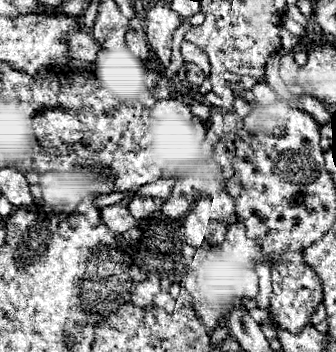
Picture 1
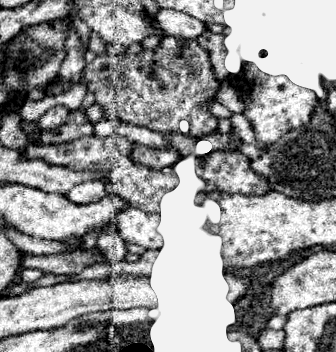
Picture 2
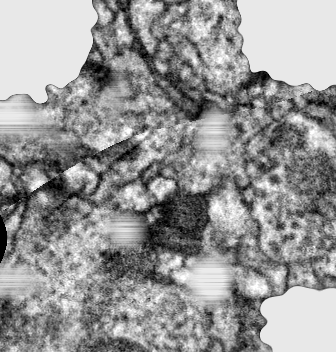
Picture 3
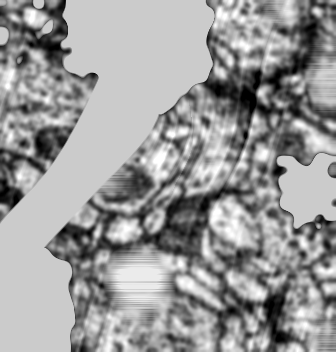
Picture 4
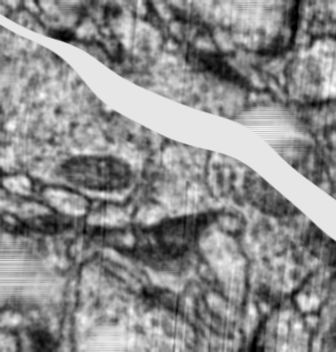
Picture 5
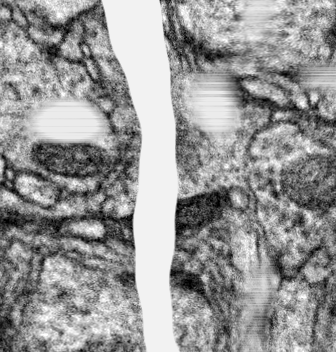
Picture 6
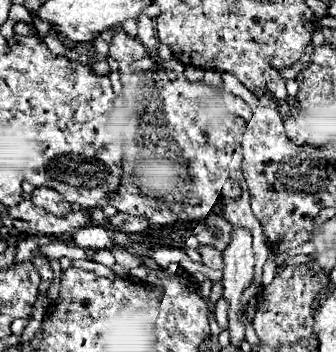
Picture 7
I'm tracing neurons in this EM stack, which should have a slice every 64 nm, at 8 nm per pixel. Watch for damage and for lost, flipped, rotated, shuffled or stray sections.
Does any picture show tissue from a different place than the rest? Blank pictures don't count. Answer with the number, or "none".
2

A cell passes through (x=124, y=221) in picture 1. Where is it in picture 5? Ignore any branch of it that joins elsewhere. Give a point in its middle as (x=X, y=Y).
(x=112, y=218)

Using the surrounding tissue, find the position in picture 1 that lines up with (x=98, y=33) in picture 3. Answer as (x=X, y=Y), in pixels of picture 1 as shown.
(x=115, y=42)

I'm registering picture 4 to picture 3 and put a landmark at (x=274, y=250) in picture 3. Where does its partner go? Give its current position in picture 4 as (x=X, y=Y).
(x=275, y=255)

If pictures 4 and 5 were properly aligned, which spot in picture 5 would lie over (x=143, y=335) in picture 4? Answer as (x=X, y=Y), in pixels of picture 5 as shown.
(x=139, y=322)

